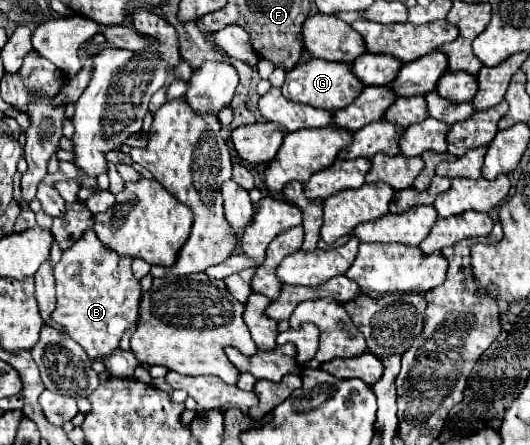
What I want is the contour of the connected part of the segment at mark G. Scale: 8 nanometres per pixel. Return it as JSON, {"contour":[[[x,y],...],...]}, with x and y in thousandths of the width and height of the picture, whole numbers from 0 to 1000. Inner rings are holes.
{"contour":[[[581,135],[562,148],[555,148],[547,162],[540,162],[540,184],[532,193],[532,211],[551,229],[574,229],[596,243],[615,243],[623,252],[642,247],[649,238],[660,238],[679,202],[687,202],[687,189],[668,171],[660,144],[645,139],[615,139],[615,135]]]}

